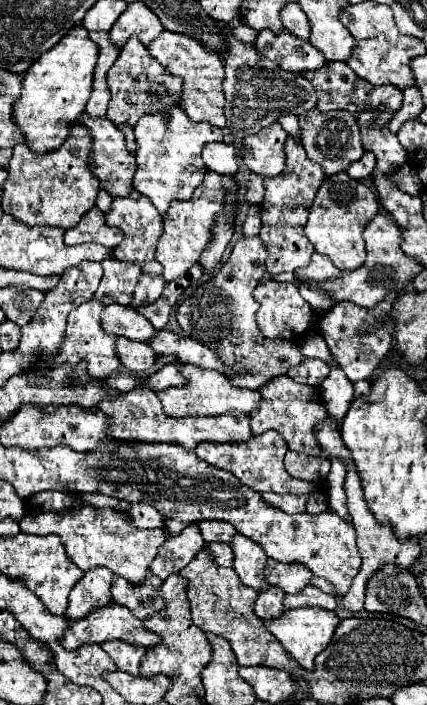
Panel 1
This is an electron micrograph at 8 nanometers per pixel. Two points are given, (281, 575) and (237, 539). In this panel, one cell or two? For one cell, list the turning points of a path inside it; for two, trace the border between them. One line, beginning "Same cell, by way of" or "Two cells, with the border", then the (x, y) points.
Two cells, with the border (269, 559), (266, 562), (266, 567), (263, 569), (264, 580), (269, 584), (269, 586)

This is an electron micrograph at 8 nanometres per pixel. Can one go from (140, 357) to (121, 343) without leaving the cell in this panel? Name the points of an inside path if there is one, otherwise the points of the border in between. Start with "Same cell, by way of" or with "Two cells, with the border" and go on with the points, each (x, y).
Same cell, by way of (130, 352)

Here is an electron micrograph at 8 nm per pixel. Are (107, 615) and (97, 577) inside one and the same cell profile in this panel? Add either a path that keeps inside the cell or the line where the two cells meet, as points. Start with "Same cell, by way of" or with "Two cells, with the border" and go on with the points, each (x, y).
Two cells, with the border (67, 620), (85, 618), (94, 608), (107, 606), (113, 601)

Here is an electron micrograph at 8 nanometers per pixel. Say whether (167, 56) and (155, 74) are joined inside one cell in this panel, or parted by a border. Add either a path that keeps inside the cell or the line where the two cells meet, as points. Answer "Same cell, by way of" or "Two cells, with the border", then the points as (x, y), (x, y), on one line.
Two cells, with the border (146, 45), (148, 52), (168, 72), (180, 76), (183, 80), (183, 97), (181, 97), (179, 106)

